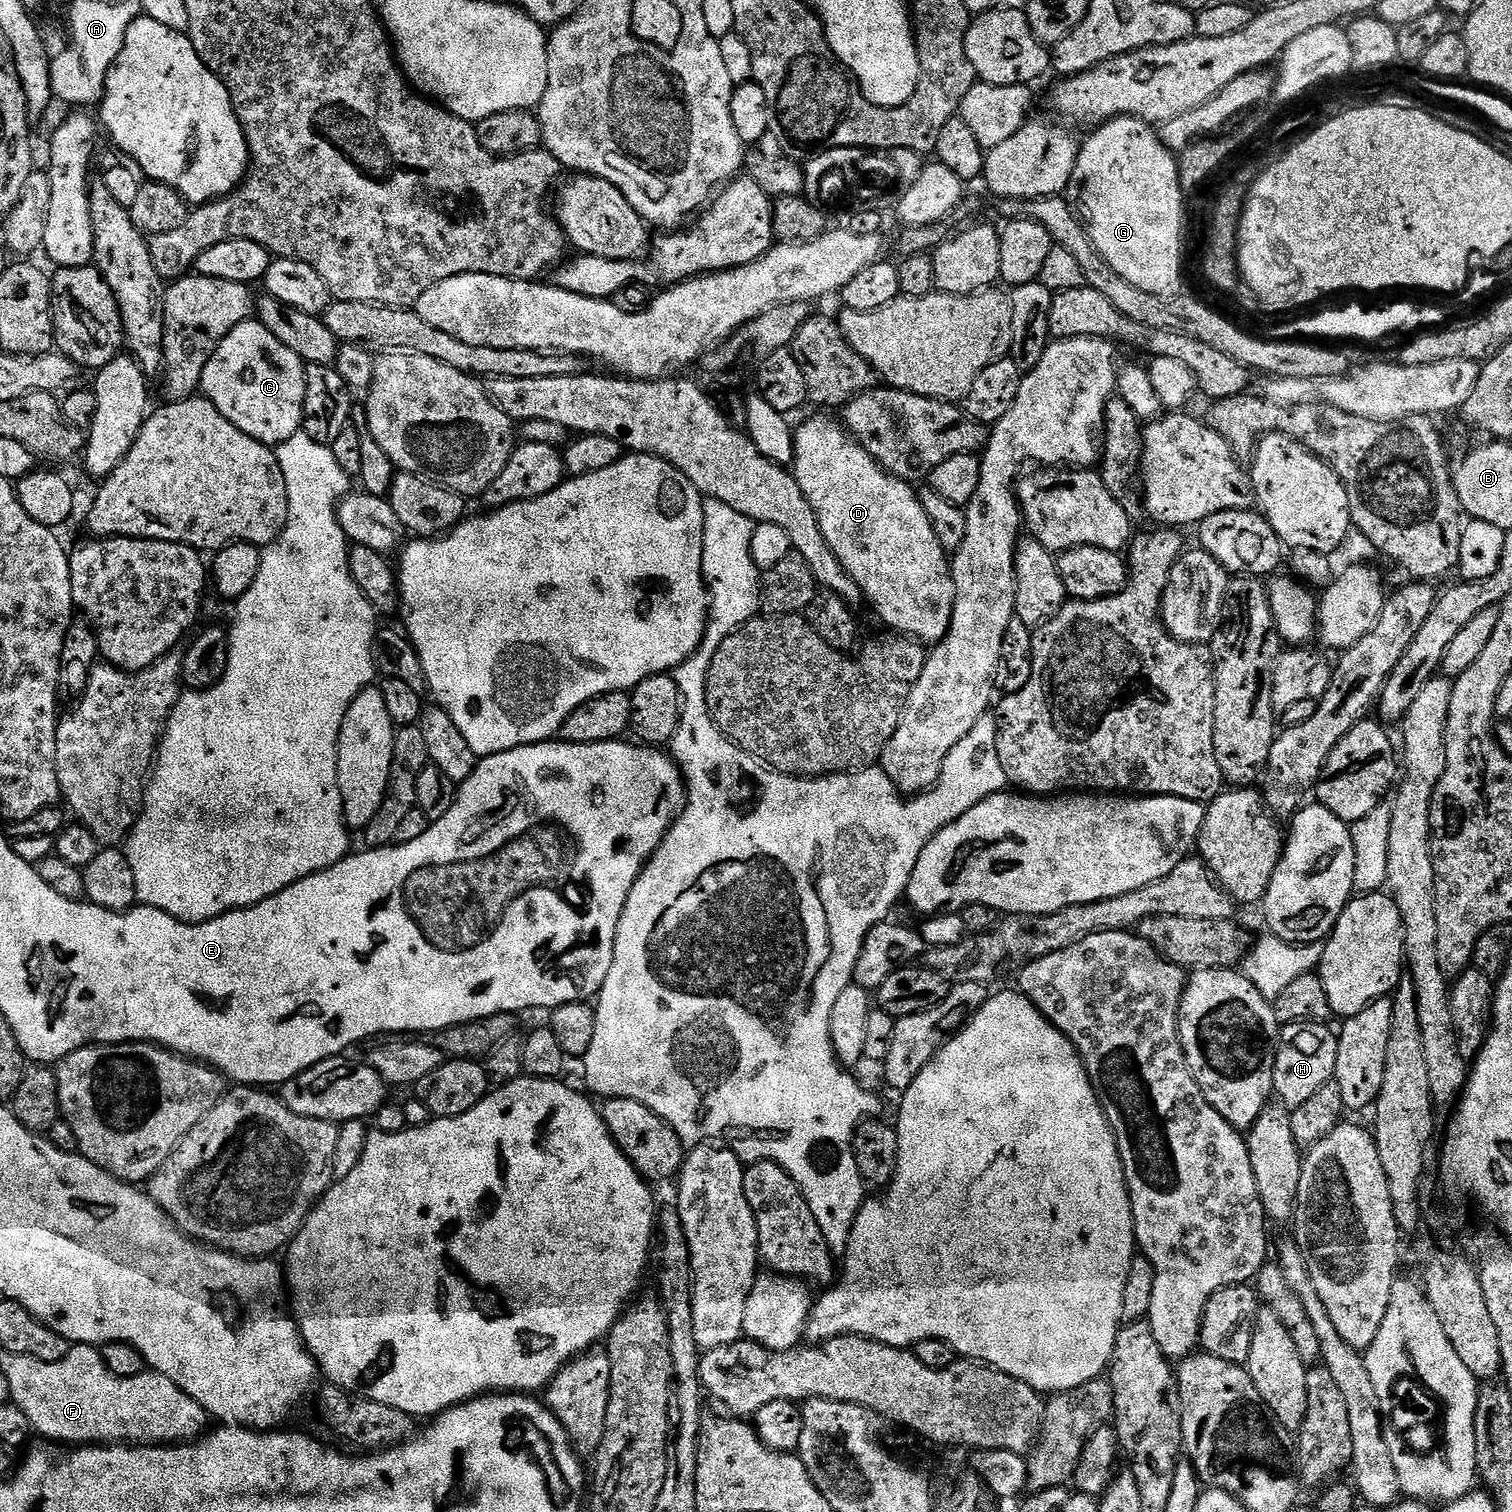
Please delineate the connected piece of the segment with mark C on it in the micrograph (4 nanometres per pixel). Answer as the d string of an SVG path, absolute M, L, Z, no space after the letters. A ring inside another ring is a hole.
M253 318L234 326L214 350L206 370L202 370L200 392L238 430L258 442L278 446L301 431L306 398L306 365L259 319Z

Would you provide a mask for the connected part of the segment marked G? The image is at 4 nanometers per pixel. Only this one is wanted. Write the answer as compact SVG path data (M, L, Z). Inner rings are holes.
M1117 116L1114 120L1109 120L1097 127L1096 132L1087 141L1081 143L1080 153L1074 162L1074 174L1070 185L1071 191L1077 192L1076 200L1074 199L1074 207L1084 222L1090 238L1094 242L1094 246L1098 250L1098 254L1102 254L1102 258L1106 258L1106 262L1110 262L1110 266L1114 266L1117 274L1122 274L1122 278L1126 278L1126 282L1130 282L1133 286L1138 286L1138 290L1146 290L1146 294L1159 294L1162 298L1170 298L1171 296L1181 295L1184 284L1184 276L1180 273L1180 239L1184 236L1184 199L1186 193L1180 187L1180 165L1177 157L1165 148L1160 142L1160 133L1147 120L1139 120L1136 116Z

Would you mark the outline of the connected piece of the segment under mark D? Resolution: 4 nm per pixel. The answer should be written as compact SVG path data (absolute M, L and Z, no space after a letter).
M828 414L816 415L820 416L810 417L801 428L797 427L795 429L794 454L796 456L793 458L790 468L795 475L798 486L802 486L802 494L806 494L806 502L810 502L810 506L814 510L816 521L822 530L822 538L826 538L830 550L834 550L834 558L838 558L838 562L842 562L842 566L850 574L850 578L854 578L854 582L860 588L861 597L865 601L869 600L872 603L873 610L880 615L881 622L888 627L885 629L891 630L896 634L903 634L928 646L939 644L943 640L944 635L947 634L948 627L952 621L952 611L956 601L956 587L952 577L949 553L945 552L943 546L940 545L936 537L936 531L930 526L930 518L926 518L926 510L922 510L917 489L909 481L900 480L897 476L892 476L889 472L886 472L883 466L858 441L852 439L839 419L831 420L828 417L831 415Z

